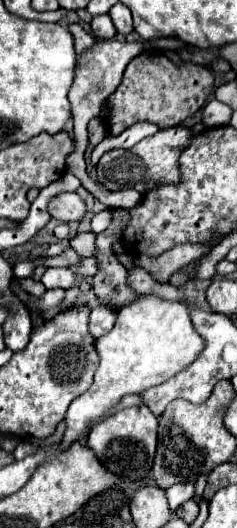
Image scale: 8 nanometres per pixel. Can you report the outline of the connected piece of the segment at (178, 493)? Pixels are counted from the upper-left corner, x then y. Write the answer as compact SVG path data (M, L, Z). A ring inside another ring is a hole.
M174 483L172 487L166 489L166 495L168 495L168 503L170 503L170 509L176 511L182 503L186 503L188 499L194 497L194 483Z

